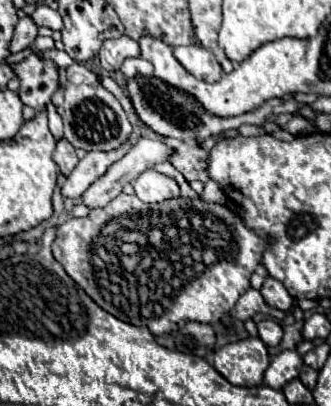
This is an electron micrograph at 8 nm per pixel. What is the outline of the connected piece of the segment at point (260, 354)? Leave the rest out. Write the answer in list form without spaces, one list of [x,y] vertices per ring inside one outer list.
[[[260,338],[238,340],[214,352],[214,368],[234,386],[260,386],[268,364],[270,356]]]

